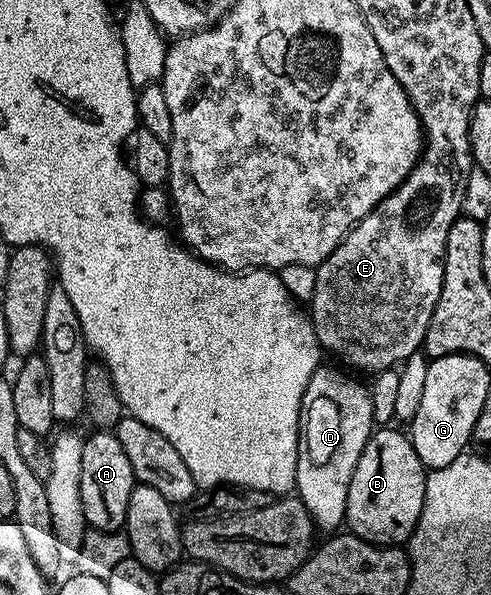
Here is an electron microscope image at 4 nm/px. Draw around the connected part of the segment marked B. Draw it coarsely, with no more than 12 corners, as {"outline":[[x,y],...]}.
{"outline":[[393,426],[370,435],[347,494],[352,535],[412,537],[427,469]]}

